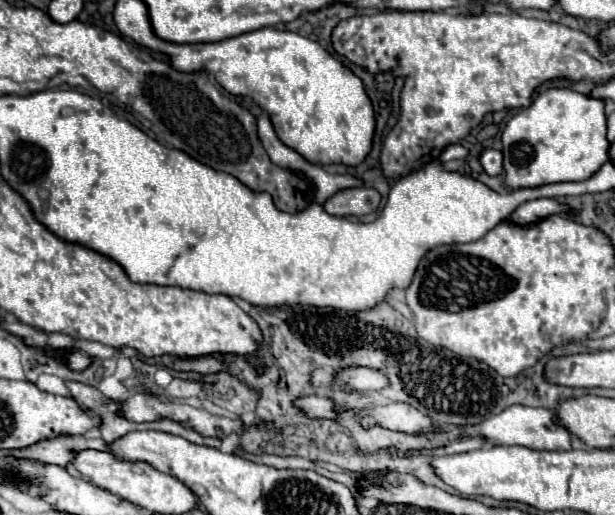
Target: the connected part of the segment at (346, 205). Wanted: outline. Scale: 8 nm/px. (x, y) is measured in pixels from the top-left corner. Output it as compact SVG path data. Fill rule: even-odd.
M346 188L324 202L324 210L332 216L364 216L378 208L380 194L374 188Z

